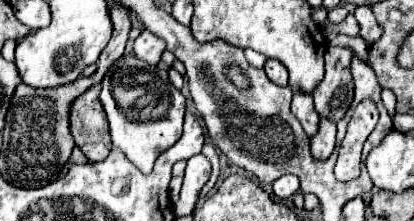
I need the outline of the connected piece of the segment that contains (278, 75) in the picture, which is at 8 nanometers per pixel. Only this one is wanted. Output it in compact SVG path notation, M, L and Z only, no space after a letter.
M266 60L264 70L268 74L268 78L278 84L278 86L286 86L288 84L288 70L284 68L284 64L280 64L278 60Z

